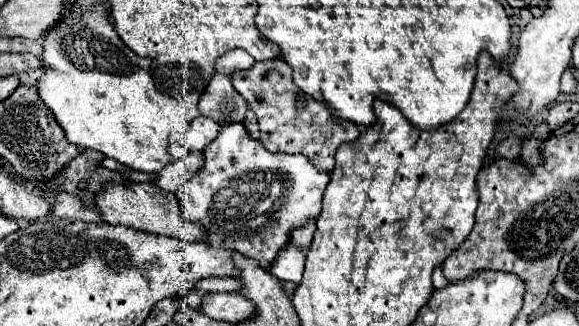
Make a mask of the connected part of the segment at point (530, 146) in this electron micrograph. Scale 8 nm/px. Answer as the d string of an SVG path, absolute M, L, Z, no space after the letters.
M528 135L524 139L524 149L522 149L522 155L520 159L528 165L528 167L534 167L540 163L540 147L542 147L542 139L534 139L532 135Z

